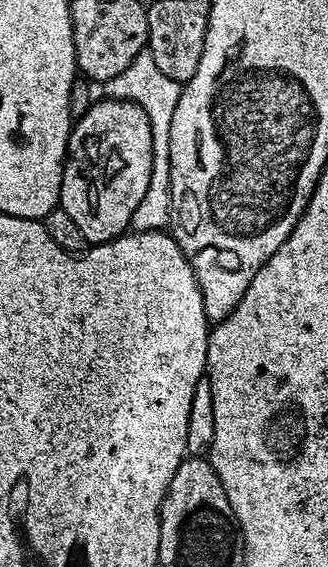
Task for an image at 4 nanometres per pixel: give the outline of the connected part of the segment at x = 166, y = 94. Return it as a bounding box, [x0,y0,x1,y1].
[105,51,181,232]

